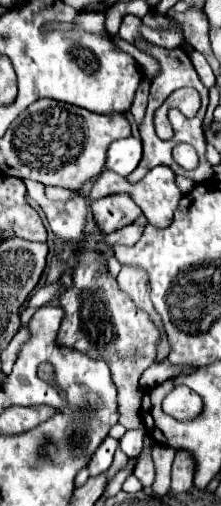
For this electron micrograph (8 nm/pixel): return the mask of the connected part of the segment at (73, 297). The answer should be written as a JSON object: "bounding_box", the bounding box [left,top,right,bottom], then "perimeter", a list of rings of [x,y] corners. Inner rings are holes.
{"bounding_box":[58,250,158,428],"perimeter":[[[84,250],[78,256],[74,268],[74,288],[68,288],[60,294],[60,306],[66,316],[60,326],[58,344],[72,346],[80,352],[86,352],[92,358],[102,358],[112,370],[112,380],[118,388],[118,424],[130,428],[142,426],[142,388],[138,384],[142,372],[154,362],[158,330],[150,322],[148,314],[136,310],[134,302],[118,288],[116,280],[108,274],[100,256],[96,252]]]}

